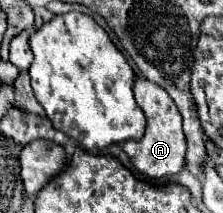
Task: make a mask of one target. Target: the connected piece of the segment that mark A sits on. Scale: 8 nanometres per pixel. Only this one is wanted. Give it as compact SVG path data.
M139 77L135 81L133 91L135 91L135 99L137 99L139 107L143 109L143 113L147 117L147 129L139 141L125 141L125 145L123 145L125 153L129 155L131 163L151 179L179 173L185 165L185 135L183 135L181 117L179 117L179 111L175 109L175 103L171 101L171 97L167 95L165 89L161 89L159 85L147 81L143 77Z

